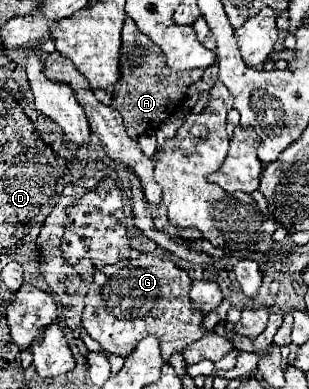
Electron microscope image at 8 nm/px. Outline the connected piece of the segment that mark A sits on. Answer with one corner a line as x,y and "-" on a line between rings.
126,18
126,26
122,30
122,56
120,56
120,80
114,86
104,90
96,90
96,100
112,106
124,118
124,128
130,138
138,138
144,132
156,130
166,118
172,116
176,106
184,100
186,90
202,78
204,70
184,70
182,76
174,74
168,64
164,52
152,44
148,36
144,36
136,24

